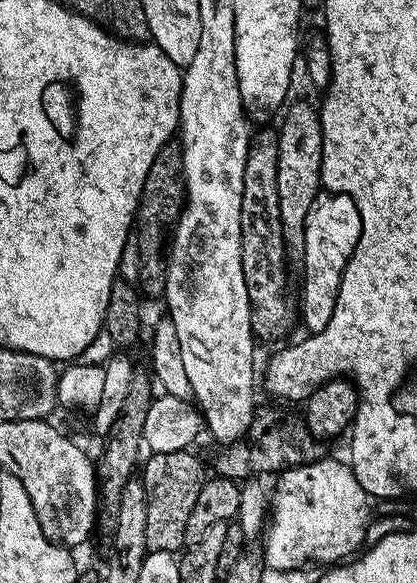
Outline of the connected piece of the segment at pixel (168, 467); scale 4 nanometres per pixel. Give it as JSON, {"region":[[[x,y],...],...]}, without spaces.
{"region":[[[190,450],[156,452],[147,455],[141,465],[140,479],[146,485],[146,497],[148,498],[146,547],[151,552],[177,553],[186,544],[188,517],[192,515],[192,506],[196,506],[196,497],[199,496],[208,476],[208,473],[202,469],[201,462],[192,453],[193,451]]]}

